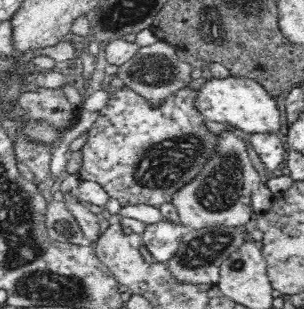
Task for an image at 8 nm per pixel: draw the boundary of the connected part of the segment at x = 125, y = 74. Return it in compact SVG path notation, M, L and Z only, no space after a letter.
M159 40L149 46L139 47L127 62L118 66L116 76L121 78L125 87L131 88L157 106L169 94L187 87L187 83L191 81L189 73L193 69L189 64L179 61L175 50L168 42Z

